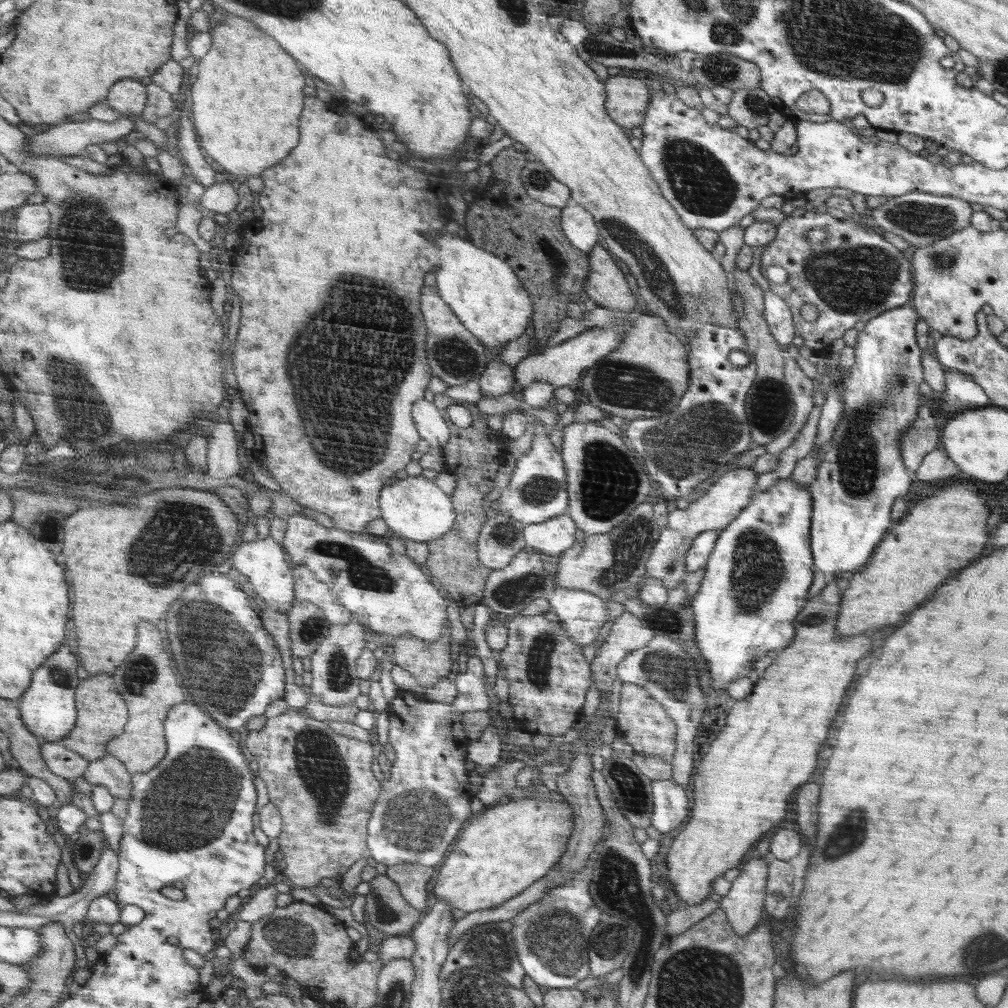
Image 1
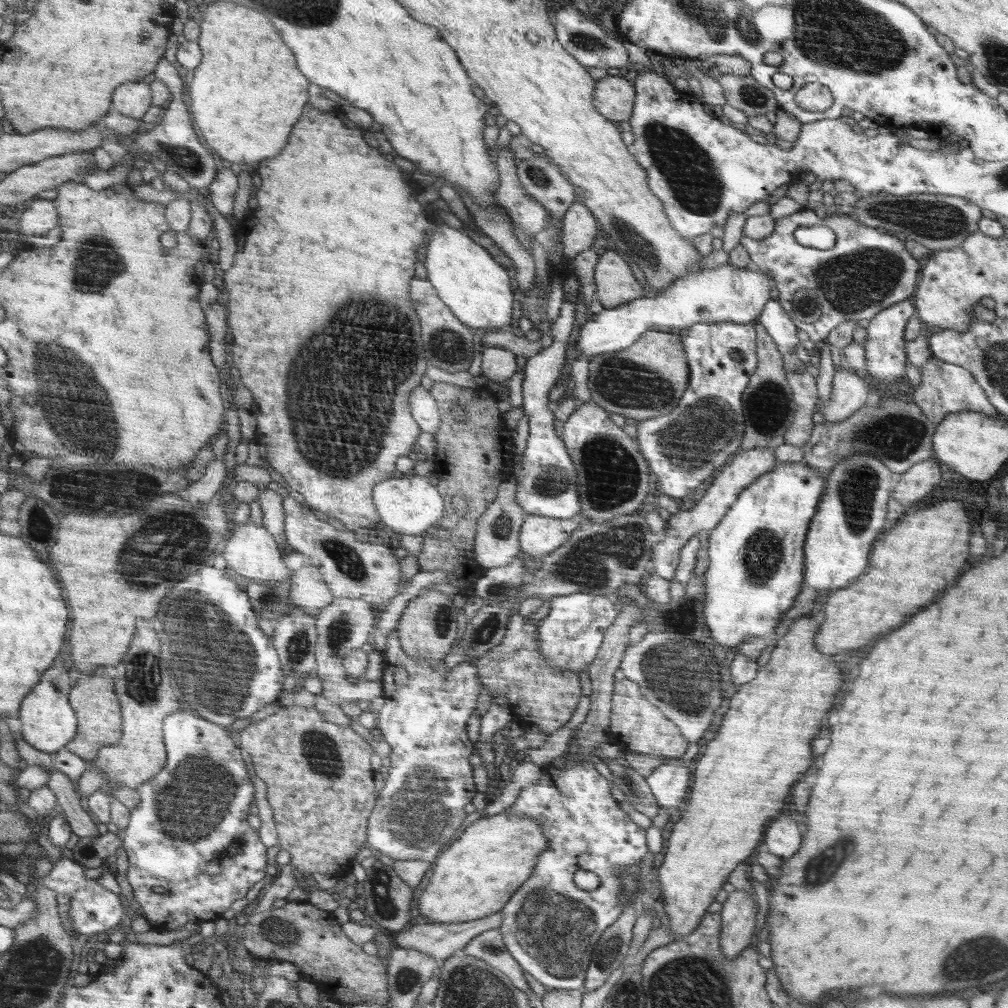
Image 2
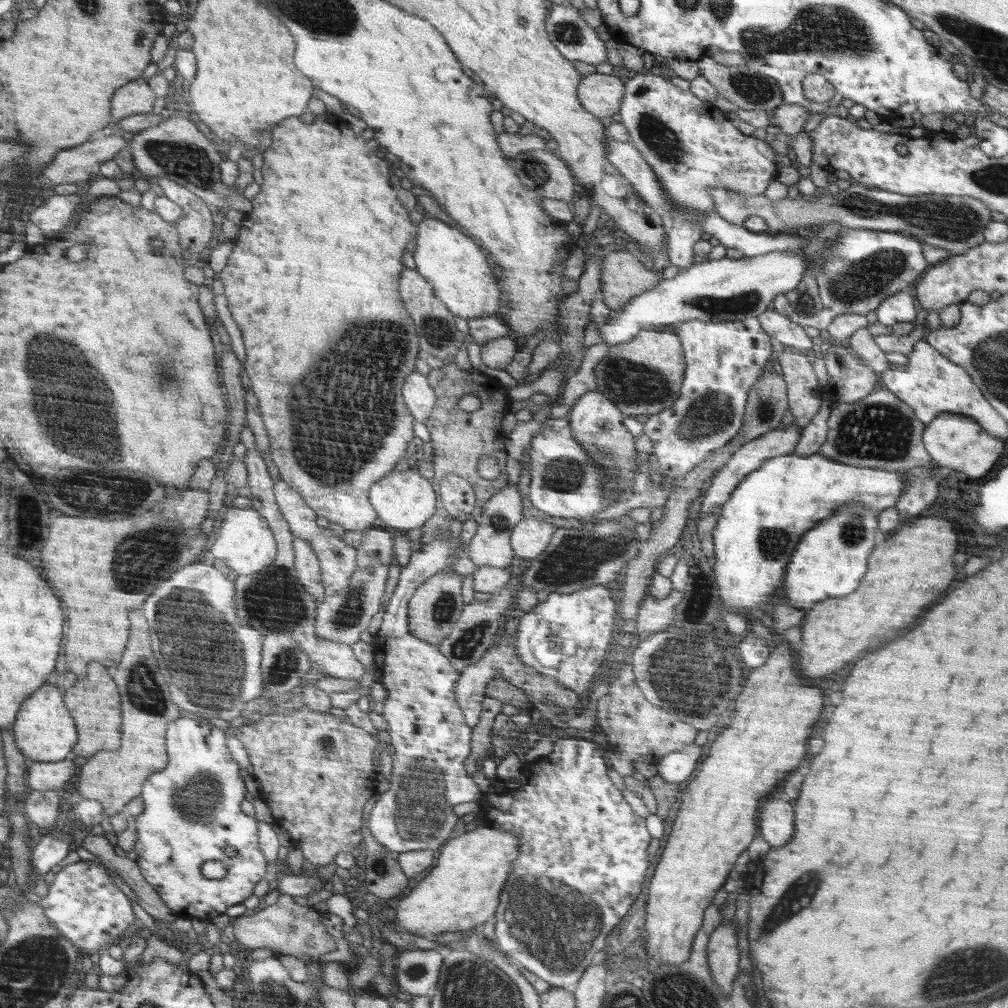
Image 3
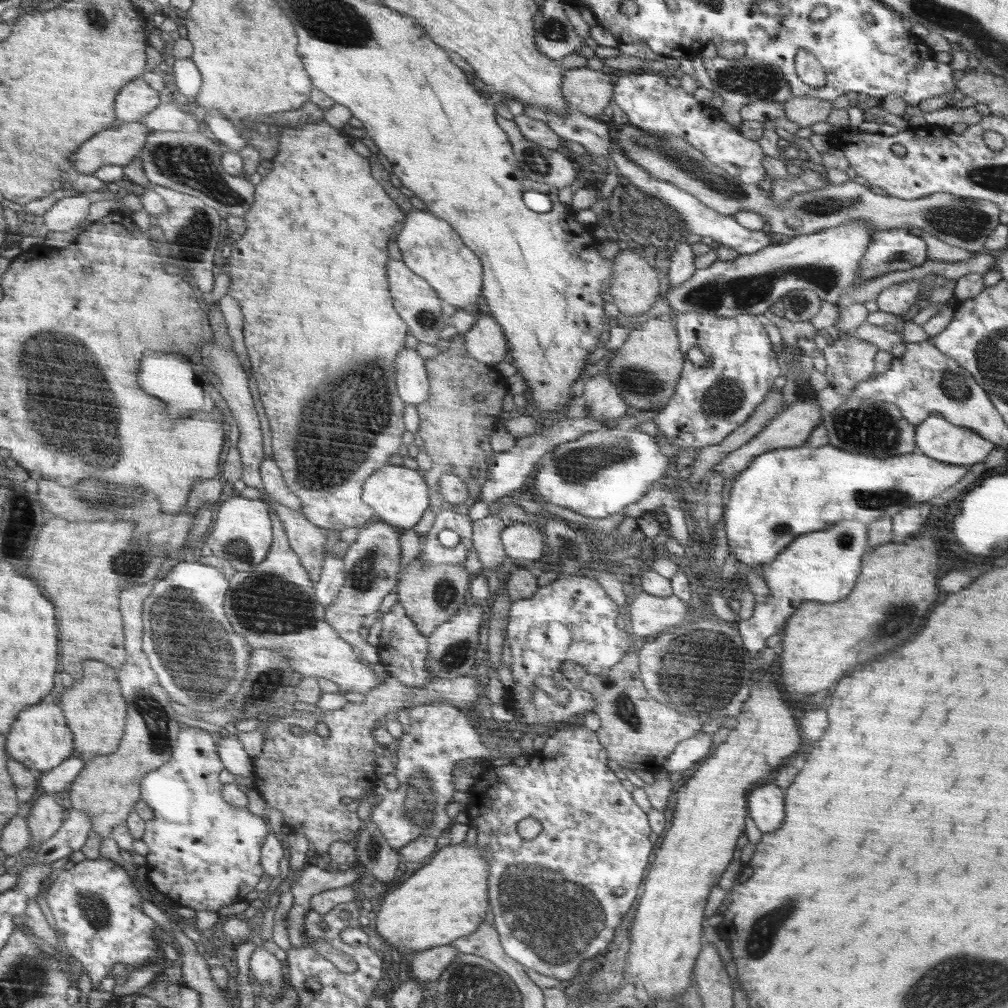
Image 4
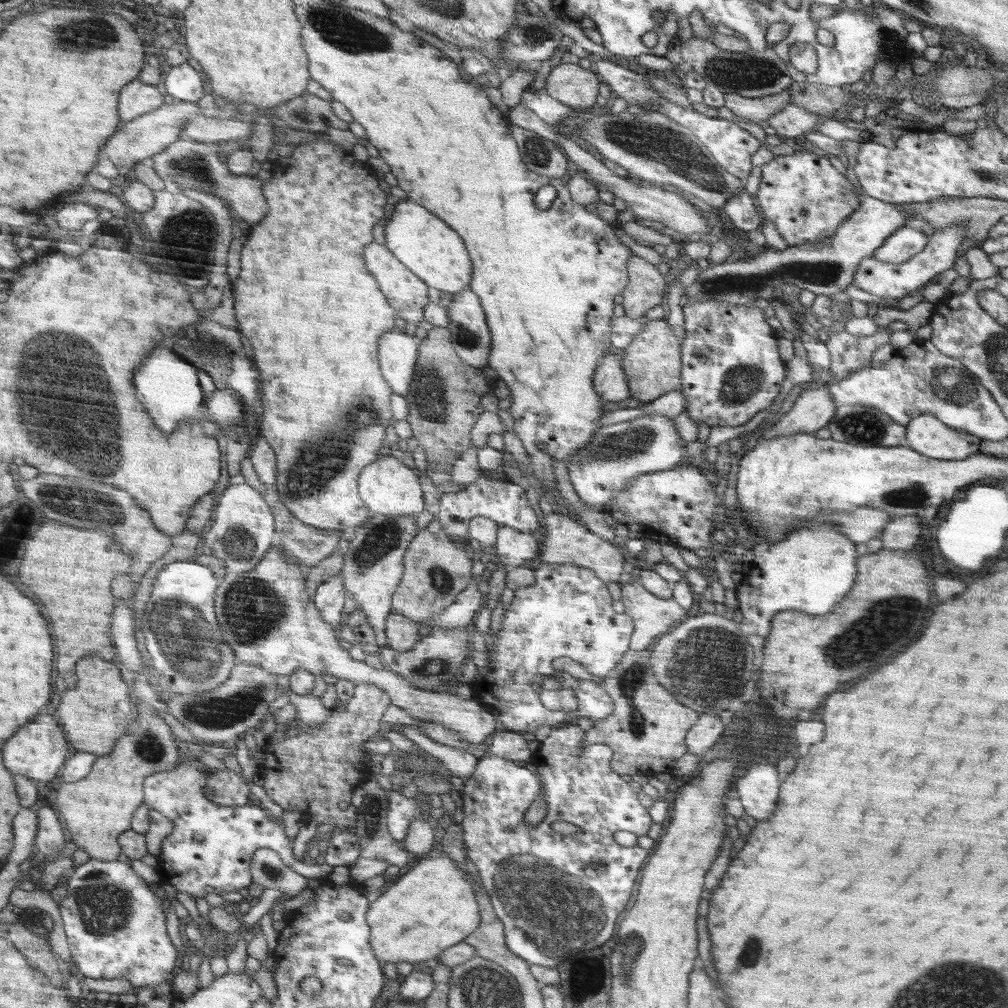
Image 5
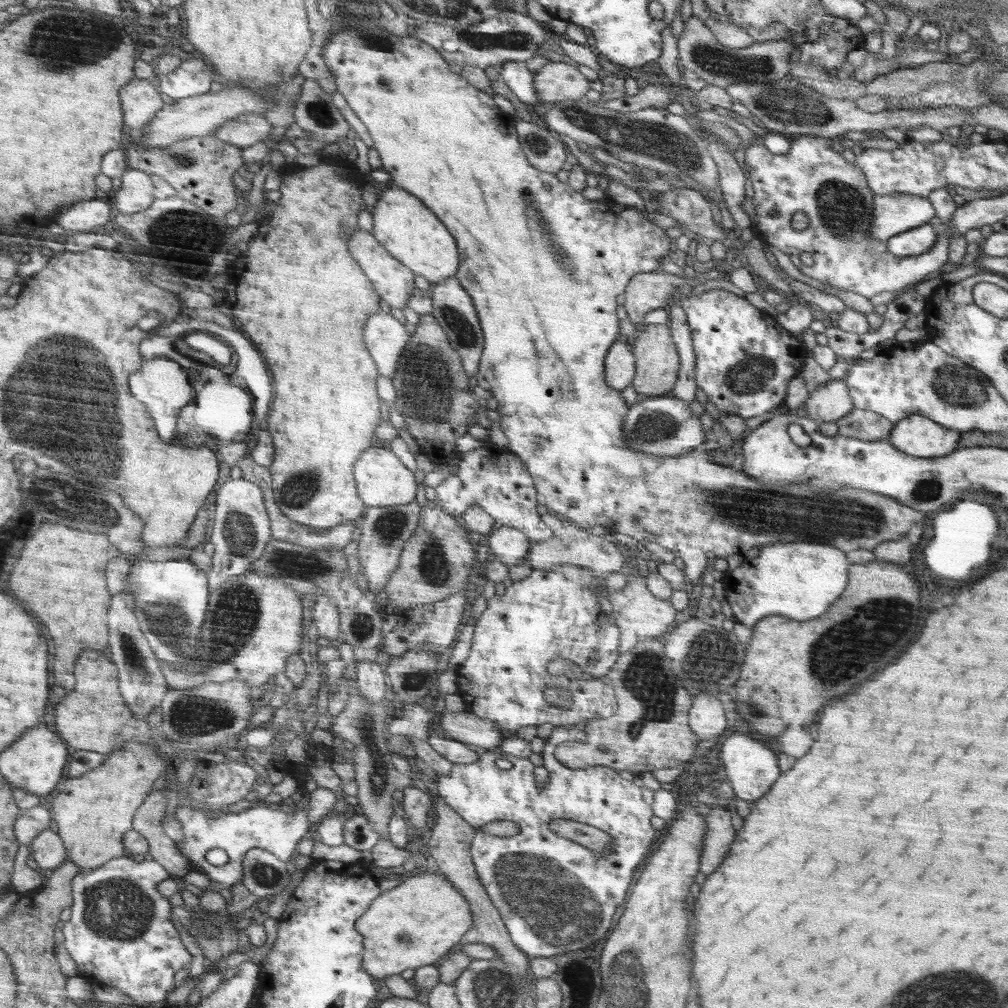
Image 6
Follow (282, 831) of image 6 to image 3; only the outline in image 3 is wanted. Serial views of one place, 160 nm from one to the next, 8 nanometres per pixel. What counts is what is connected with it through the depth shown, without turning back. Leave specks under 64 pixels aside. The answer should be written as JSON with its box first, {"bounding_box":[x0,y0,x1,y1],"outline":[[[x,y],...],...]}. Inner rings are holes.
{"bounding_box":[134,716,266,918],"outline":[[[184,716],[180,719],[172,721],[167,728],[167,754],[170,756],[169,764],[167,768],[160,772],[151,774],[147,778],[145,784],[143,785],[143,790],[140,793],[140,797],[143,798],[145,807],[144,810],[135,817],[136,832],[138,833],[138,840],[134,844],[134,852],[137,856],[135,862],[139,866],[140,872],[144,877],[144,880],[151,884],[155,891],[160,895],[160,898],[165,902],[165,905],[171,910],[171,913],[178,918],[216,918],[220,914],[224,914],[230,906],[234,904],[243,903],[248,896],[252,896],[252,890],[256,886],[256,882],[260,882],[266,874],[266,858],[264,854],[260,852],[259,846],[259,832],[256,832],[256,820],[253,817],[246,815],[242,809],[240,809],[240,802],[244,800],[244,794],[246,794],[245,780],[240,777],[238,763],[234,760],[232,753],[228,750],[228,745],[226,744],[226,739],[230,734],[229,731],[223,730],[221,728],[216,728],[212,725],[206,717],[201,716]],[[232,847],[238,850],[238,853],[234,857],[228,857],[224,854],[224,848]],[[207,860],[219,860],[225,864],[226,874],[218,880],[210,880],[206,878],[201,873],[201,866]]]}

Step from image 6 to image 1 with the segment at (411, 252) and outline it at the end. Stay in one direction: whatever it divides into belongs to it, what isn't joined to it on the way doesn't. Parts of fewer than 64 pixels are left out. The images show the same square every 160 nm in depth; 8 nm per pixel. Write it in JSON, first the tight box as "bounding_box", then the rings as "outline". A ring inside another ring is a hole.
{"bounding_box":[435,234,534,348],"outline":[[[450,234],[440,238],[440,250],[444,250],[444,262],[436,272],[435,286],[463,325],[488,348],[500,348],[522,336],[533,320],[534,306],[506,260]]]}

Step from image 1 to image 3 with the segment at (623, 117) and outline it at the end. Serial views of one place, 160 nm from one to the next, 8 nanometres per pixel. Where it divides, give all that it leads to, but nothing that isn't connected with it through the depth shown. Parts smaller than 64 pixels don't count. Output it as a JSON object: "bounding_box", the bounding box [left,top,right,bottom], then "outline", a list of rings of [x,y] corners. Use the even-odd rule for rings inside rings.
{"bounding_box":[579,74,626,116],"outline":[[[592,74],[580,78],[579,101],[584,110],[594,116],[612,116],[618,114],[626,87],[622,80],[608,74]]]}

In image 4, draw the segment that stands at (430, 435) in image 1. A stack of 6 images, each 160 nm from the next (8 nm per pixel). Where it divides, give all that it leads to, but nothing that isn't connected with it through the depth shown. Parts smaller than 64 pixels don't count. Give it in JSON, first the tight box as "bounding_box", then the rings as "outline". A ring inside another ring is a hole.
{"bounding_box":[397,347,429,405],"outline":[[[408,347],[404,354],[400,354],[400,376],[398,376],[397,386],[400,386],[400,398],[405,403],[420,405],[427,401],[429,397],[429,378],[427,375],[426,361],[422,356]]]}

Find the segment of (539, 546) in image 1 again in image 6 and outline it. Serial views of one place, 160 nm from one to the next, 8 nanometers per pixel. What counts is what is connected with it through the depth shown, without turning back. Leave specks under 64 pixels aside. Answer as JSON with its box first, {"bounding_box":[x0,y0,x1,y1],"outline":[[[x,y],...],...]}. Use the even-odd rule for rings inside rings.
{"bounding_box":[484,525,532,568],"outline":[[[508,525],[493,529],[484,538],[484,542],[498,560],[508,568],[522,563],[532,545],[532,542],[520,529]]]}

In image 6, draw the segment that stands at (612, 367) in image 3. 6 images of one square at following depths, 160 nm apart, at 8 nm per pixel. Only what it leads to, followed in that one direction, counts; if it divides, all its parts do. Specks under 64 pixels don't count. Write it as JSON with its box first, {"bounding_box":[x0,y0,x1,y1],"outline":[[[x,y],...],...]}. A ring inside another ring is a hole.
{"bounding_box":[630,324,680,398],"outline":[[[649,324],[636,337],[636,342],[631,346],[635,356],[635,375],[630,385],[643,398],[666,395],[676,384],[680,370],[677,346],[674,346],[670,338],[668,324]]]}

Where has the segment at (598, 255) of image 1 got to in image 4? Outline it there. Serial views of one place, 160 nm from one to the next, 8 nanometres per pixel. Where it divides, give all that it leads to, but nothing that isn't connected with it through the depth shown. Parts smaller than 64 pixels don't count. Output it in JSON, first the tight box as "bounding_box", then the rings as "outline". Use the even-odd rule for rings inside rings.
{"bounding_box":[608,250,660,316],"outline":[[[621,250],[615,258],[608,294],[626,316],[646,312],[660,294],[658,276],[637,251]]]}

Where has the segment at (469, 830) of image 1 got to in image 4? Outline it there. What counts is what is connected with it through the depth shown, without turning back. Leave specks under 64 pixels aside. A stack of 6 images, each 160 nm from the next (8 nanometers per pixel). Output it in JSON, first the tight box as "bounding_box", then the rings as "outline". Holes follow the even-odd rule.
{"bounding_box":[377,845,489,951],"outline":[[[449,845],[385,896],[377,912],[377,934],[391,946],[403,946],[406,951],[444,946],[474,933],[489,908],[489,862],[476,846]]]}

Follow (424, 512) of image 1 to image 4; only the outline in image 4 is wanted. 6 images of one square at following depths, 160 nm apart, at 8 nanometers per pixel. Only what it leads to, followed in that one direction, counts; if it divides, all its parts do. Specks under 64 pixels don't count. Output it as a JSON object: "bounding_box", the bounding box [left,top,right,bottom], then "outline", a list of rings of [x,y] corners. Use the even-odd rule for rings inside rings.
{"bounding_box":[363,465,428,528],"outline":[[[404,465],[383,466],[365,482],[363,501],[375,510],[375,518],[394,527],[413,528],[428,508],[428,488],[422,476]]]}

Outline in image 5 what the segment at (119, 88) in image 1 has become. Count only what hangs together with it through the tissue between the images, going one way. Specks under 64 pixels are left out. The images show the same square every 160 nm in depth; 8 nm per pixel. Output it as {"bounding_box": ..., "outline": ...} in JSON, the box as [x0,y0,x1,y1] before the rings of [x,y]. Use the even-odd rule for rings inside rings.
{"bounding_box":[120,78,164,123],"outline":[[[138,78],[135,82],[124,86],[124,94],[120,94],[120,121],[124,123],[135,121],[144,114],[160,109],[162,102],[164,98],[160,90],[141,82]]]}

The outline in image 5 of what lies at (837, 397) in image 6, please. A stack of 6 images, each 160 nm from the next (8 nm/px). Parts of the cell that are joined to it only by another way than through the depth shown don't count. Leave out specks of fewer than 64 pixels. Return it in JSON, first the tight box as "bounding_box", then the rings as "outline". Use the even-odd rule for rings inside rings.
{"bounding_box":[762,387,836,440],"outline":[[[828,387],[805,389],[799,394],[792,409],[777,418],[772,428],[762,437],[770,440],[775,436],[792,436],[801,432],[815,433],[827,426],[836,409]]]}

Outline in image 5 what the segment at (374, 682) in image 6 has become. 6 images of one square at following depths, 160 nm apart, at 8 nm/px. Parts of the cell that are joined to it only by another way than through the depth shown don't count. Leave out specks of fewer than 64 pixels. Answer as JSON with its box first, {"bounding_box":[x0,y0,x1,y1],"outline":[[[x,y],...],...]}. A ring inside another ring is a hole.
{"bounding_box":[259,684,391,831],"outline":[[[358,684],[355,685],[355,692],[353,698],[350,698],[346,704],[343,704],[336,710],[332,711],[332,714],[319,725],[307,725],[302,721],[294,718],[287,724],[287,733],[286,738],[278,739],[276,742],[271,741],[270,737],[266,740],[265,745],[265,764],[263,769],[259,771],[259,776],[264,779],[264,790],[266,794],[270,796],[270,800],[275,802],[277,805],[283,808],[283,810],[300,810],[303,814],[302,819],[304,824],[317,816],[319,824],[326,822],[327,820],[333,820],[335,831],[344,830],[346,828],[351,829],[357,822],[357,817],[360,814],[360,811],[356,807],[356,802],[352,802],[352,798],[356,798],[356,790],[360,790],[363,783],[368,782],[369,780],[375,779],[374,774],[372,773],[372,762],[368,762],[368,746],[365,746],[366,742],[371,740],[371,737],[374,736],[377,732],[380,732],[380,723],[382,720],[383,713],[386,708],[391,705],[390,696],[383,692],[381,688],[374,686],[373,684]]]}

